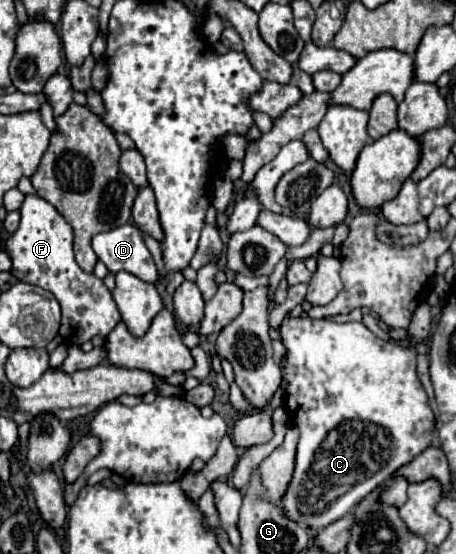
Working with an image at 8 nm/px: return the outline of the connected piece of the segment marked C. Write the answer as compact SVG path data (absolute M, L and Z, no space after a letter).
M286 315L282 329L280 329L280 335L282 335L284 347L288 349L286 367L282 371L284 379L288 381L288 385L286 385L286 409L292 417L292 421L300 429L300 441L298 441L298 453L296 453L296 471L294 471L290 487L282 499L282 507L286 507L286 513L290 519L308 525L314 531L320 531L320 529L328 527L330 523L334 523L336 519L344 517L352 507L356 507L356 503L360 503L360 499L364 499L368 493L372 493L390 475L394 475L402 465L410 463L416 455L420 455L430 445L432 435L434 435L434 413L432 413L430 405L426 403L426 391L424 391L424 387L416 375L416 349L406 349L406 347L398 347L390 341L384 341L384 339L376 337L368 327L364 327L364 323L356 323L356 321L336 323L336 321L328 321L328 319L314 321L310 317L292 319L290 315Z

